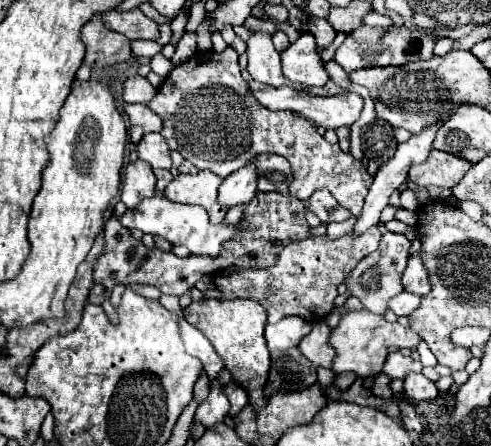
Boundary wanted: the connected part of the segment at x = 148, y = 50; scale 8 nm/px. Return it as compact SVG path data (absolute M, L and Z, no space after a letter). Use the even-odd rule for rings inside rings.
M140 40L132 42L132 52L136 56L148 56L148 58L152 58L160 50L162 50L162 44L158 44L158 42L140 42Z

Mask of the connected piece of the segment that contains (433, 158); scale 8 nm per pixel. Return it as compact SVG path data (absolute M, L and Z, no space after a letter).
M432 150L424 162L414 164L408 178L418 186L434 184L434 186L452 188L464 178L464 174L470 170L470 166L472 164L468 160L462 160L454 154Z

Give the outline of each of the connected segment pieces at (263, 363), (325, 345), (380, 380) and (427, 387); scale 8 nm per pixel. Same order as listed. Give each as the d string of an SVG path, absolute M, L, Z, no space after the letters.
M204 300L192 302L184 310L184 318L188 324L196 326L222 356L226 370L234 376L236 384L248 390L250 404L254 410L260 410L268 400L264 398L264 386L270 370L270 350L264 340L266 326L266 308L258 300Z
M320 320L314 324L312 332L308 336L302 338L302 342L298 344L300 352L314 364L314 366L324 366L330 368L332 360L334 360L334 348L330 346L330 326Z
M378 374L370 390L380 398L394 398L394 392L390 390L390 378L386 378L386 374Z
M408 374L404 378L404 394L412 400L432 400L438 396L434 382L424 378L424 374Z

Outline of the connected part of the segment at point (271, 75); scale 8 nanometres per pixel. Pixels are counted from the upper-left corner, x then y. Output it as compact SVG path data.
M252 32L248 44L248 72L254 80L268 86L282 86L288 82L280 70L280 54L272 46L270 34Z

